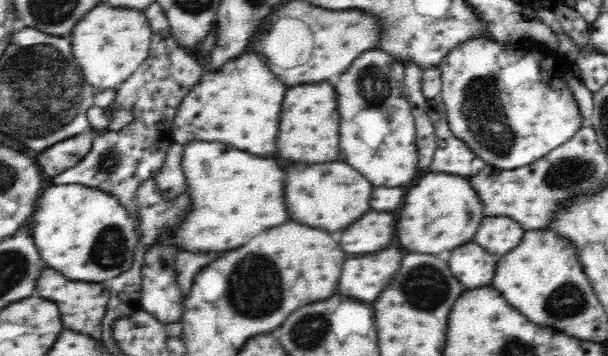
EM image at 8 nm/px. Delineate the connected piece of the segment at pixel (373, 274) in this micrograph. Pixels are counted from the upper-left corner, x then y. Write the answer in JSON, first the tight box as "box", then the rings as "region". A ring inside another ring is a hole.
{"box":[338,248,404,302],"region":[[[396,248],[350,258],[344,264],[338,290],[346,296],[360,296],[360,300],[364,302],[374,302],[400,270],[402,258],[404,254]]]}

